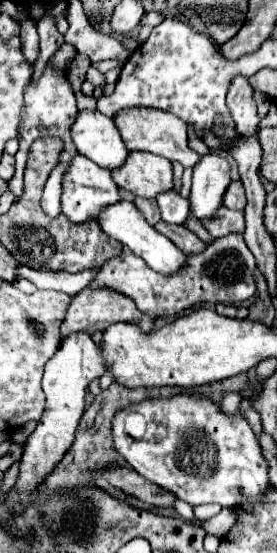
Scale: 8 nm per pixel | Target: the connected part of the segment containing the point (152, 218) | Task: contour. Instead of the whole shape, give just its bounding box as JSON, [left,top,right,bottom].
[135,197,161,225]

